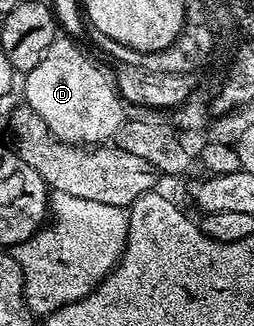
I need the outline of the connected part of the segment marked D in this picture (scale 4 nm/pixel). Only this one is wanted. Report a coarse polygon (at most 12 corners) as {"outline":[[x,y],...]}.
{"outline":[[75,38],[23,76],[56,139],[104,145],[126,103]]}

